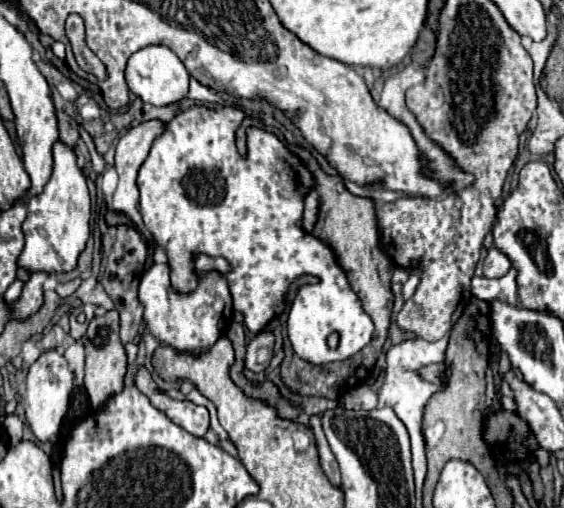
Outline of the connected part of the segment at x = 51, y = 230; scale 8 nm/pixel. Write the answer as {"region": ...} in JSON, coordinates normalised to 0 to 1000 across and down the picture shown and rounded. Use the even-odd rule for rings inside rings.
{"region":[[[110,280],[96,283],[96,335],[78,374],[50,394],[50,425],[39,441],[46,484],[32,504],[32,524],[60,535],[103,539],[124,535],[138,520],[138,504],[149,496],[160,465],[160,382],[152,350],[135,323],[135,303]]]}

